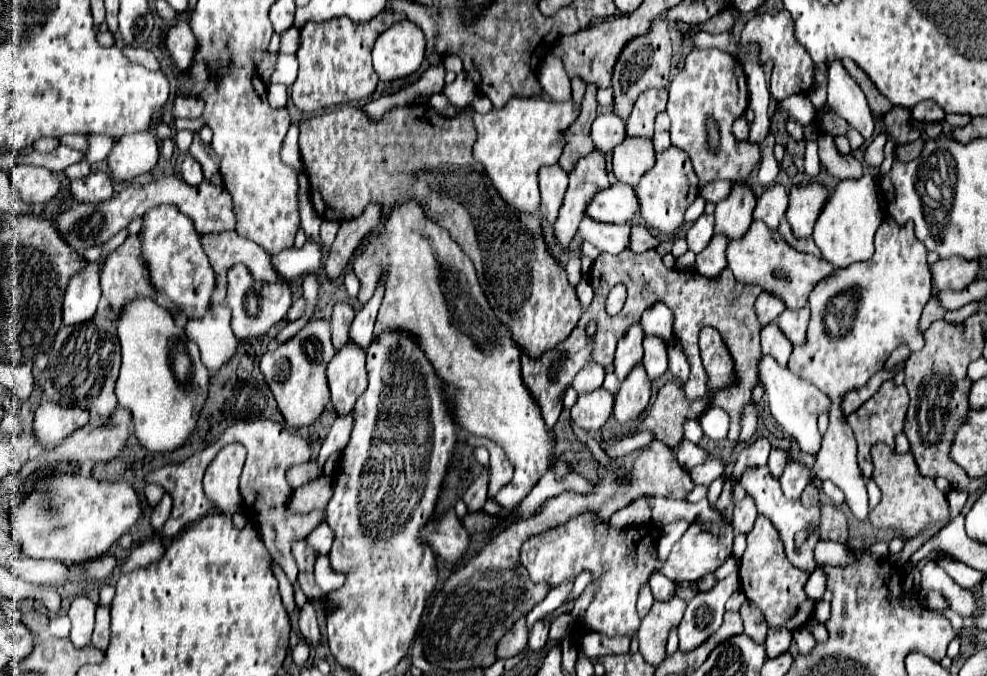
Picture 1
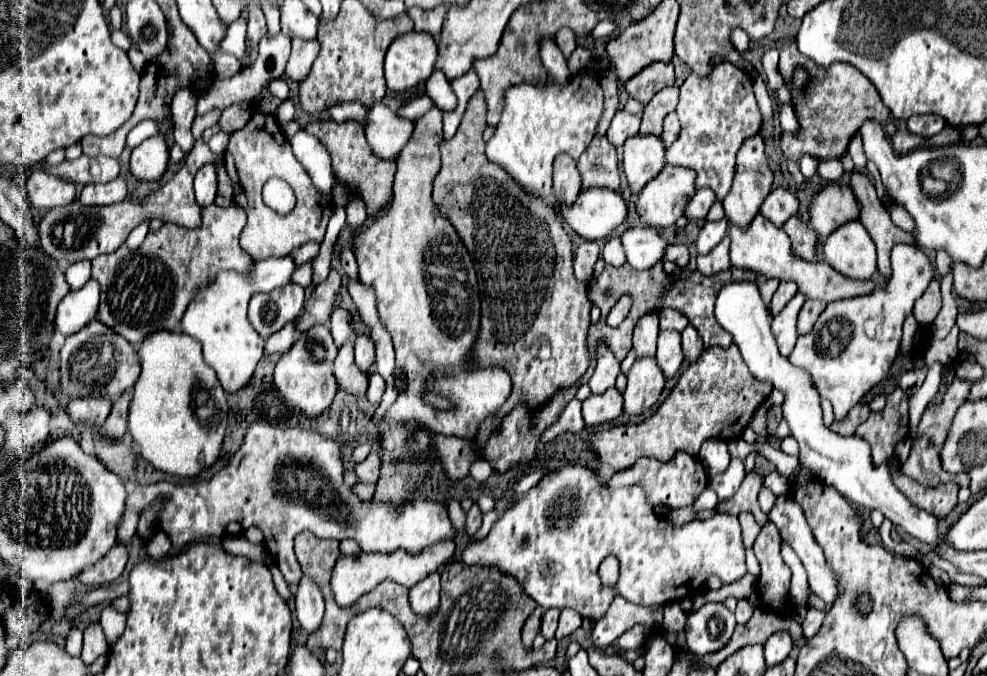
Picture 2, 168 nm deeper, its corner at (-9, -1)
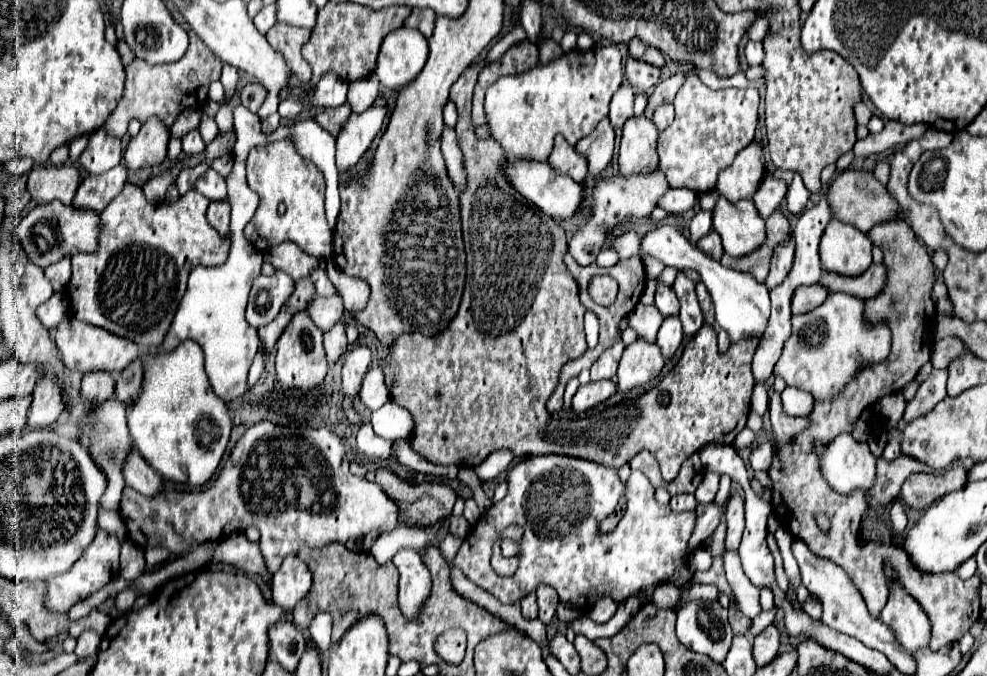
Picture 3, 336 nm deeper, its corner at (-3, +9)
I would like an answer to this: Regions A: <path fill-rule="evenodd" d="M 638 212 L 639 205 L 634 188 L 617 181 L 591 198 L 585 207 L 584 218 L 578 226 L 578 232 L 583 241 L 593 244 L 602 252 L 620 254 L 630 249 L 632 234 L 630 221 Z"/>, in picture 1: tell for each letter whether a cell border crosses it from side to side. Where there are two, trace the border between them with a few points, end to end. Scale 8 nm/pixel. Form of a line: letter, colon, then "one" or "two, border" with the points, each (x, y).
A: two, border (584, 217), (589, 217), (594, 221), (613, 224), (629, 222)

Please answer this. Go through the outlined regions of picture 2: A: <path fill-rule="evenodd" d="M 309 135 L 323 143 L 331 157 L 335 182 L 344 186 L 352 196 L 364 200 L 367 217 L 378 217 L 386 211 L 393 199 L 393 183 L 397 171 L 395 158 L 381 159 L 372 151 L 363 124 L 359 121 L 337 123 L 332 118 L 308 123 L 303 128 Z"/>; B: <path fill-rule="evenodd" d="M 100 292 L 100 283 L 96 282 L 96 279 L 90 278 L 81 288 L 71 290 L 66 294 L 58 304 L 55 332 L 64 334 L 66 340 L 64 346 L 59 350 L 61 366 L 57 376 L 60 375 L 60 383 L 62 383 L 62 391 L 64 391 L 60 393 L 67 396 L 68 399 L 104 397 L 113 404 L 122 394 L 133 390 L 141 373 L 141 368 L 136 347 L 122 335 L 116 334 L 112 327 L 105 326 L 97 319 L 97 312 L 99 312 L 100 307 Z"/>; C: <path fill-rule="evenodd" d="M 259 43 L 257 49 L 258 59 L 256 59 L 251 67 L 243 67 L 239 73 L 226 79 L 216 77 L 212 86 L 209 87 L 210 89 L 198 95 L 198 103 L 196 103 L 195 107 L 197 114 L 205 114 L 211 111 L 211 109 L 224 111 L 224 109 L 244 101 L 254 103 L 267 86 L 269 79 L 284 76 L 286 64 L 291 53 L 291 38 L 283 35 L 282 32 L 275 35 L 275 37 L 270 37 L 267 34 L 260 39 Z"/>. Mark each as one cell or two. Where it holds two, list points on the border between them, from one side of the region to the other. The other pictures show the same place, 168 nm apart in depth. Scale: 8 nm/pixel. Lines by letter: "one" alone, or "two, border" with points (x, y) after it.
A: one
B: two, border (96, 319), (92, 319), (85, 326), (66, 336)
C: one

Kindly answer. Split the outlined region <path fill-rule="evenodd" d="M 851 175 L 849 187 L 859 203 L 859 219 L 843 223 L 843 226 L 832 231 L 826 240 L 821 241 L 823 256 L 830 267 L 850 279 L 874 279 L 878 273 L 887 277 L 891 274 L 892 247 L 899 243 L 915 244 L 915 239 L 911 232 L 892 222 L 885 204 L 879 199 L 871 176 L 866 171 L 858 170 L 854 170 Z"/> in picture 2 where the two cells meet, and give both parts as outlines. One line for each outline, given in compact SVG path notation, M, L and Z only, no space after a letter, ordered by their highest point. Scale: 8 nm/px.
M866 171L851 173L852 193L859 203L859 220L872 237L877 250L877 272L885 277L891 274L891 249L899 243L915 244L911 232L892 222L883 201L879 199L873 180Z
M859 219L843 223L821 245L826 263L841 275L867 280L878 274L876 245Z

